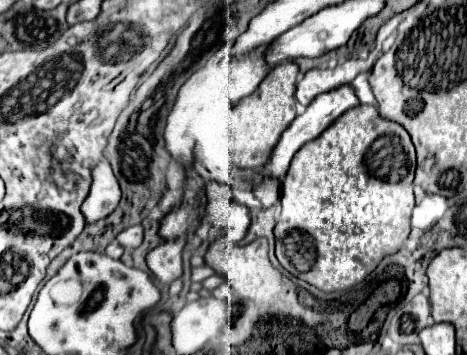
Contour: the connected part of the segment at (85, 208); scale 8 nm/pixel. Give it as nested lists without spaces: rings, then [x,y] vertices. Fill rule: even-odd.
[[[106,158],[92,170],[90,194],[82,204],[82,214],[86,222],[96,222],[106,218],[120,202],[120,184],[112,172],[112,166]]]

